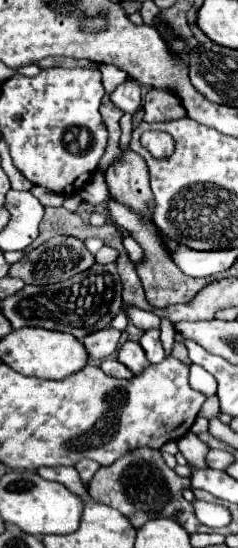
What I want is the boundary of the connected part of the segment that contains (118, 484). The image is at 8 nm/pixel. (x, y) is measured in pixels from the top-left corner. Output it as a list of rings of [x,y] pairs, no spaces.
[[[137,448],[121,456],[115,464],[97,470],[89,482],[89,494],[93,500],[103,502],[119,510],[135,528],[141,528],[153,518],[163,518],[167,508],[167,518],[177,520],[181,516],[181,488],[191,486],[189,478],[181,478],[171,470],[161,452],[155,448]]]

